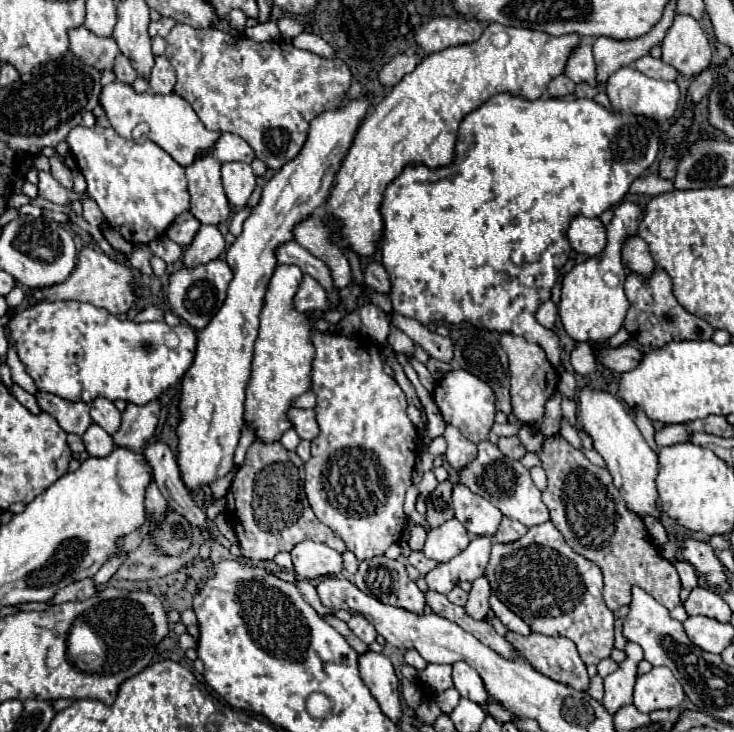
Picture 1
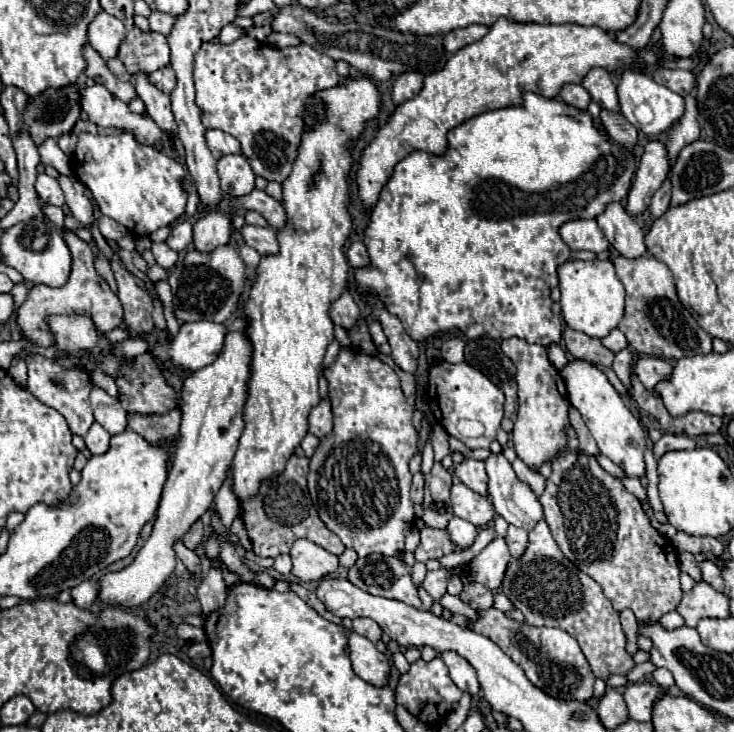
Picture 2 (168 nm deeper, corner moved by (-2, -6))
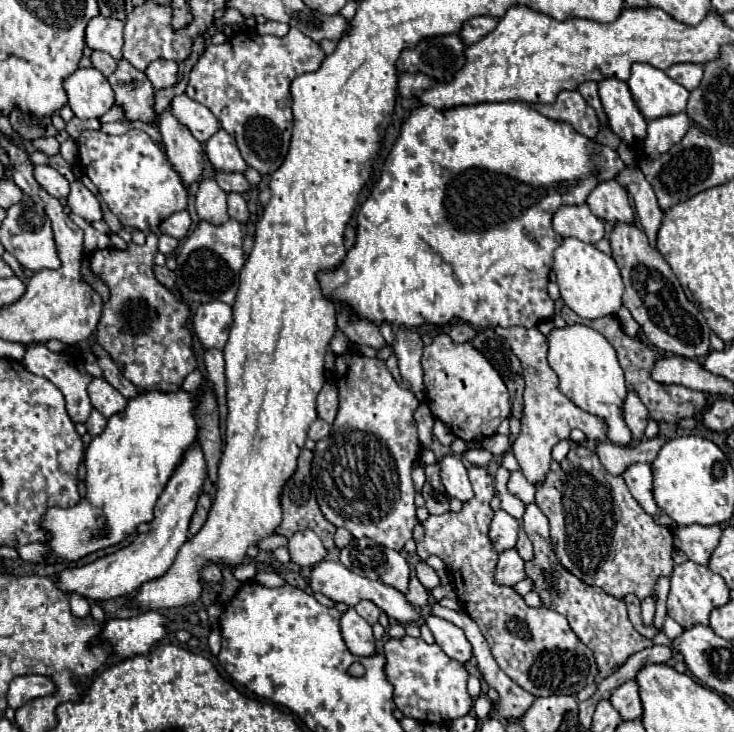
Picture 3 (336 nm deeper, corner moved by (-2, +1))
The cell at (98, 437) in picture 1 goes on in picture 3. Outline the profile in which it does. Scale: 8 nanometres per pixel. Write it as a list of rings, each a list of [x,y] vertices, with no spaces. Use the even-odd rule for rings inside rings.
[[[92,409],[92,415],[90,415],[90,419],[86,421],[86,429],[88,429],[88,433],[90,433],[92,437],[96,437],[98,433],[102,433],[102,429],[106,429],[106,417],[104,417],[100,411]]]

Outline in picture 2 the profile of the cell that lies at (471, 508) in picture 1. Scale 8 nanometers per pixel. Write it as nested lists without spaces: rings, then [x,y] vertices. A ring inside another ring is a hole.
[[[456,482],[452,486],[452,510],[458,518],[472,522],[476,528],[488,526],[496,516],[490,500],[466,488],[462,482]]]

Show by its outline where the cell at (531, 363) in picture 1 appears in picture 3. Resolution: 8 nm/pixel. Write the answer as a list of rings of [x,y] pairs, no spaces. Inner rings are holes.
[[[496,327],[494,331],[510,343],[514,355],[522,361],[524,381],[526,381],[522,433],[512,441],[512,451],[520,463],[524,477],[532,485],[542,485],[546,479],[546,473],[550,471],[550,461],[552,461],[550,451],[560,439],[568,439],[572,429],[582,429],[590,441],[600,443],[600,441],[606,441],[608,427],[602,417],[580,409],[564,393],[560,393],[560,389],[556,385],[554,371],[550,369],[550,365],[546,361],[548,341],[536,327],[530,327],[530,329],[526,329],[526,327]]]

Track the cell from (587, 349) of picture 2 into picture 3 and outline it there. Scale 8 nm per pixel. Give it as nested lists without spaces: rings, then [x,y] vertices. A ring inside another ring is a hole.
[[[562,307],[560,315],[564,317],[566,323],[574,325],[574,323],[582,323],[582,325],[590,325],[594,329],[598,329],[616,349],[618,353],[618,359],[620,359],[620,365],[626,373],[626,387],[628,391],[636,391],[638,397],[642,399],[642,403],[646,405],[648,409],[648,419],[660,423],[660,421],[666,421],[666,423],[676,423],[684,417],[692,417],[696,413],[700,413],[704,407],[706,407],[706,395],[702,391],[694,391],[694,389],[688,389],[684,385],[662,385],[662,383],[656,383],[652,379],[652,369],[654,369],[654,363],[662,357],[658,351],[650,349],[646,343],[640,341],[640,337],[628,337],[620,325],[620,319],[618,315],[606,315],[606,317],[600,317],[600,319],[582,319],[578,317],[570,307]]]

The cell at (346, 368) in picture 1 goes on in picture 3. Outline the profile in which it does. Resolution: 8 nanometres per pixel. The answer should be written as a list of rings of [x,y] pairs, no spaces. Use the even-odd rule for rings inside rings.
[[[360,353],[338,355],[336,385],[340,391],[340,409],[332,425],[328,443],[326,439],[316,443],[312,461],[312,489],[316,493],[320,511],[332,525],[348,529],[356,539],[370,537],[384,547],[402,551],[404,543],[412,539],[412,529],[418,523],[414,505],[416,491],[410,477],[414,461],[420,453],[418,429],[414,421],[418,399],[412,391],[398,387],[384,361],[368,359]]]

